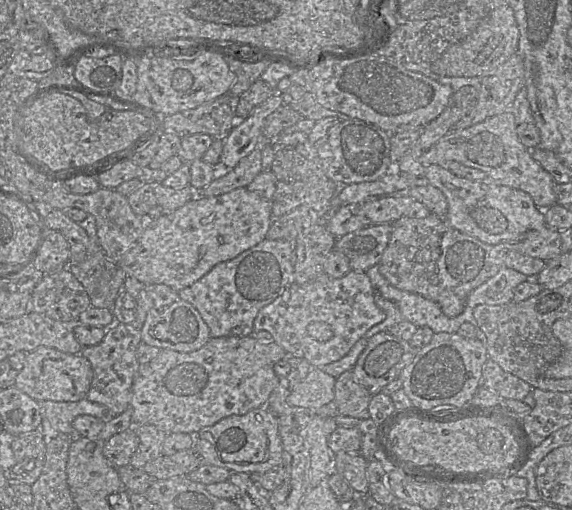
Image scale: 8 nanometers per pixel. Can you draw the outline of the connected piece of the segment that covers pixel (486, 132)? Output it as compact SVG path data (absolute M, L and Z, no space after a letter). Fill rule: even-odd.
M510 110L451 132L432 147L419 151L418 159L426 164L443 165L446 168L448 164L457 163L478 169L491 183L526 192L543 210L556 203L556 182L518 138L517 125Z

